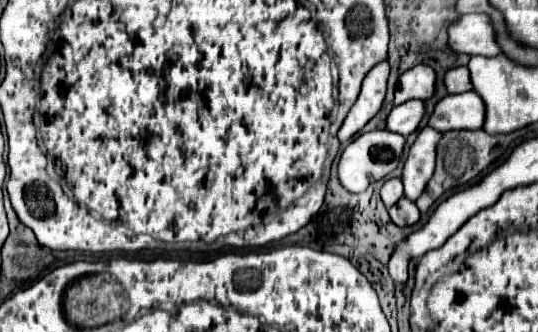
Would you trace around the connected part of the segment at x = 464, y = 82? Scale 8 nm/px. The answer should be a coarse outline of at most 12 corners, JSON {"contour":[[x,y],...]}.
{"contour":[[468,67],[444,73],[448,93],[472,91]]}

